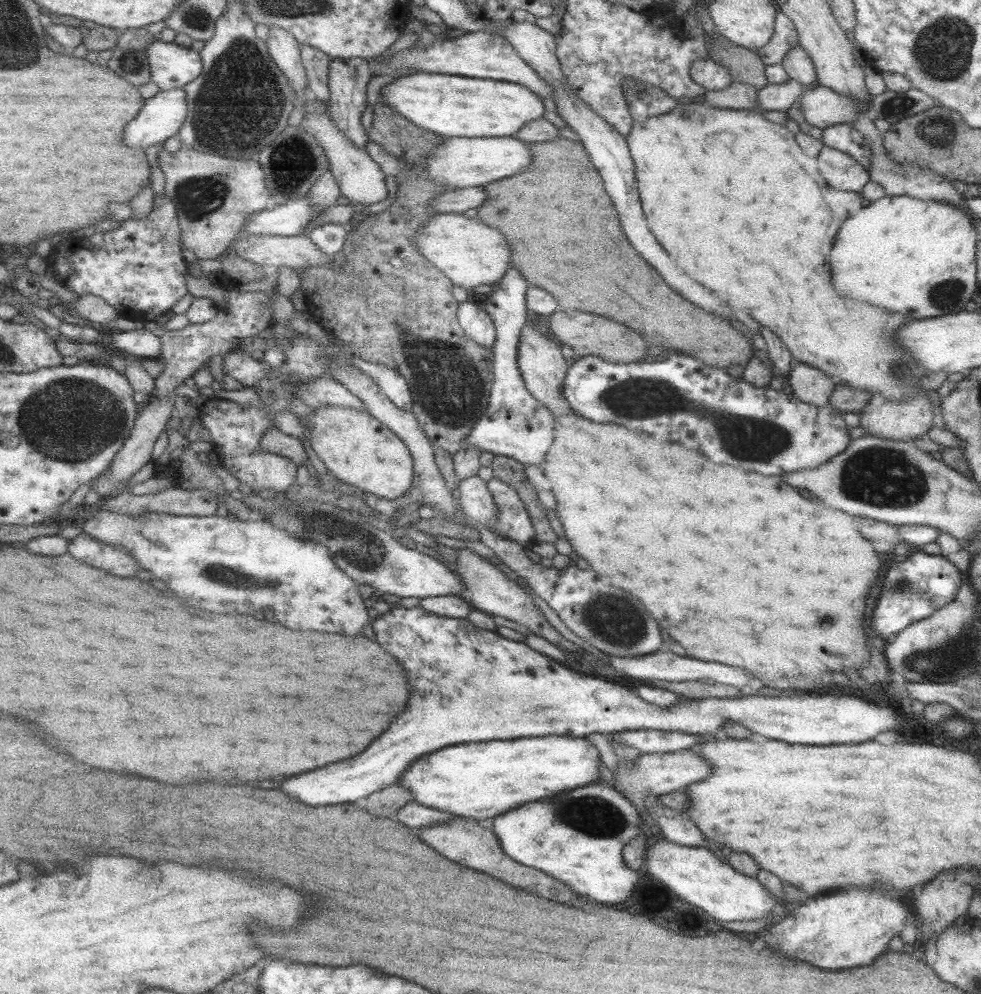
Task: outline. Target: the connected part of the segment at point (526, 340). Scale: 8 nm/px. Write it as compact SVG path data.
M529 324L524 326L519 343L520 355L518 359L526 385L535 397L552 410L555 418L578 414L576 410L571 408L571 403L562 393L570 367L565 360L565 356L563 356L561 345L555 338L551 340L549 336L545 336L543 332L539 332L537 328L533 328Z

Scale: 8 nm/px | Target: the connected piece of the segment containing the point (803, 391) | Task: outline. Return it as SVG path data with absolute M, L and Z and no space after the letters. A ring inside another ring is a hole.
M804 362L794 364L788 372L787 382L792 388L791 394L804 403L815 406L823 406L828 403L835 383L821 370Z

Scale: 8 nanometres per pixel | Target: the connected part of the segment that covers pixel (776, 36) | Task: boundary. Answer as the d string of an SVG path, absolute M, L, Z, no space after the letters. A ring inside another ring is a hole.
M777 10L771 39L755 53L764 66L771 66L780 64L785 53L789 52L793 46L799 46L797 32L793 23L781 11Z

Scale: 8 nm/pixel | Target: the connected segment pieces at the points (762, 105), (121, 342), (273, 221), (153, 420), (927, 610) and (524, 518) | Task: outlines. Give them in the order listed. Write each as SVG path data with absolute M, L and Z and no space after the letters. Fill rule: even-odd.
M787 79L782 83L767 83L757 92L757 109L753 111L779 111L786 112L790 106L798 101L805 86L797 79Z
M146 327L141 330L119 331L111 333L112 345L125 355L142 357L157 357L162 355L161 339Z
M310 194L299 200L290 200L287 204L280 204L273 209L265 209L255 213L246 223L240 238L247 238L252 234L263 236L295 236L301 235L301 230L315 220L323 210L310 204Z
M173 397L167 400L153 401L145 407L138 416L134 430L129 435L125 446L117 453L109 468L92 484L91 489L103 496L114 494L124 480L129 480L131 476L135 476L147 462L153 462L151 459L153 458L153 446L155 446L155 442L159 440L159 436L165 431L165 428L172 425L174 418L171 412L173 412L173 408L175 408Z
M917 550L909 554L909 558L901 556L901 562L889 566L883 574L883 590L879 590L868 627L873 634L888 642L906 626L927 618L942 606L951 603L962 583L961 572L941 555L925 554Z
M494 476L488 481L488 487L499 508L492 532L517 543L535 543L537 533L532 515L517 490Z

